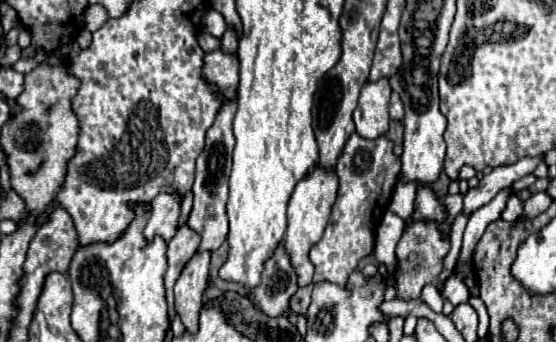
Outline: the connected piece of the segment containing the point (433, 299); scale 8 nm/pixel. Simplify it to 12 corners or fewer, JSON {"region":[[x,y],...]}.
{"region":[[424,285],[420,299],[442,313],[442,295],[434,285]]}

